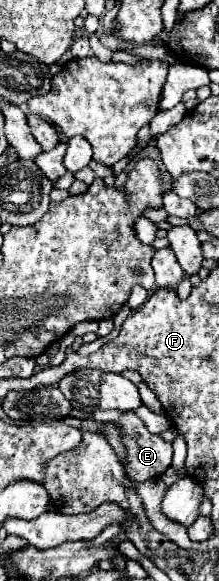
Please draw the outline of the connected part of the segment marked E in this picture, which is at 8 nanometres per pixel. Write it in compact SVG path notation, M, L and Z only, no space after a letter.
M125 412L115 420L121 430L121 442L125 446L125 472L133 482L145 482L151 478L159 478L171 464L173 446L161 436L151 434L143 420Z

